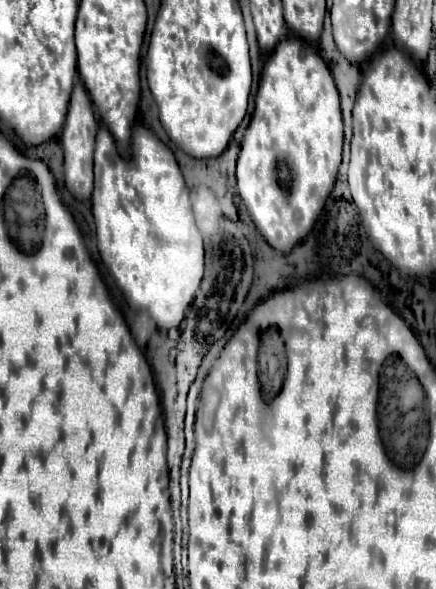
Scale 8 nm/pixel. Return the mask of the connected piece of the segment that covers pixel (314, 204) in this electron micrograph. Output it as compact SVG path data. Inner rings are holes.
M287 38L277 44L263 66L255 112L249 128L245 130L241 154L237 160L237 190L247 206L251 220L265 240L279 252L289 252L299 240L303 240L317 216L321 214L327 196L333 190L337 170L341 164L343 148L343 118L339 106L339 92L331 76L329 66L321 58L319 50L305 40Z

